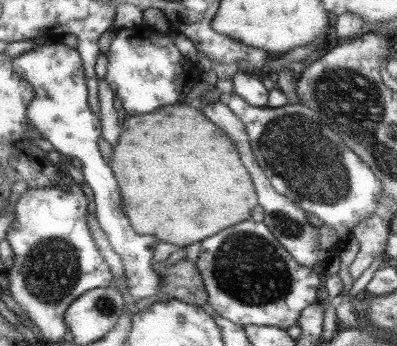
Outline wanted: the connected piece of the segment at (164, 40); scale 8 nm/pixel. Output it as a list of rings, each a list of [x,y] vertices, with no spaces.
[[[138,25],[131,29],[117,29],[105,56],[108,64],[103,79],[109,85],[110,90],[118,96],[122,109],[128,115],[142,115],[154,111],[157,107],[172,105],[180,97],[187,95],[192,86],[201,80],[201,73],[197,65],[178,52],[170,37],[155,32],[147,26]]]

